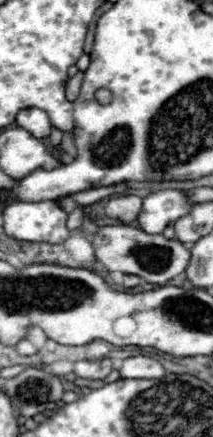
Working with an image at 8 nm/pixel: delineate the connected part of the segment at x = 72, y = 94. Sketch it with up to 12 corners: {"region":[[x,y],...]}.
{"region":[[78,72],[66,84],[66,98],[76,100],[84,74]]}

